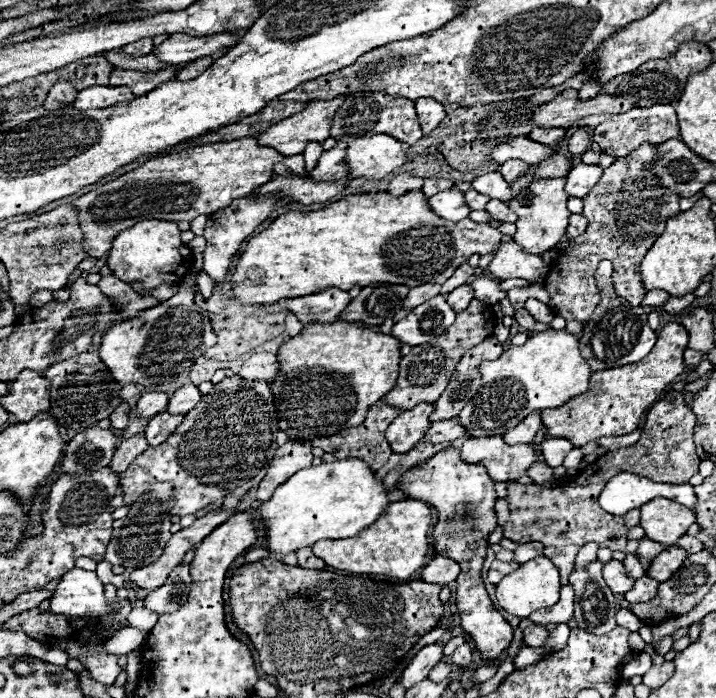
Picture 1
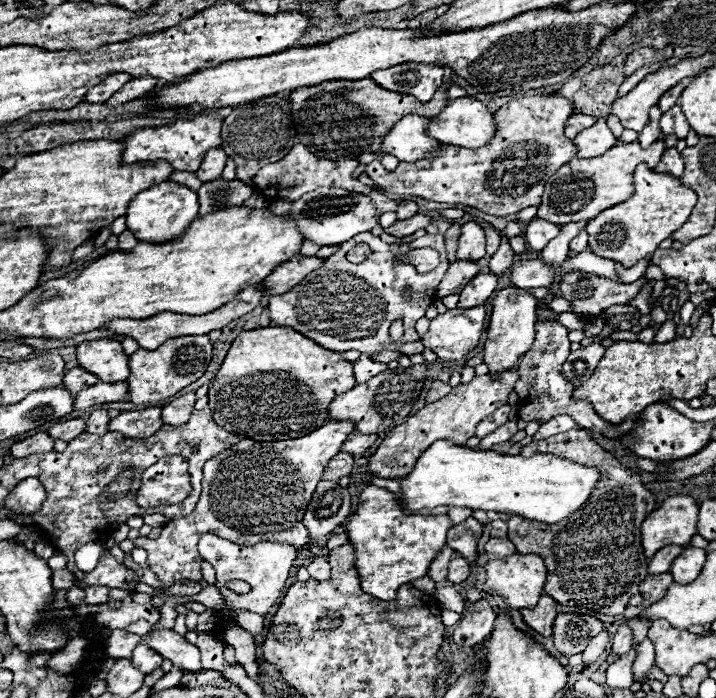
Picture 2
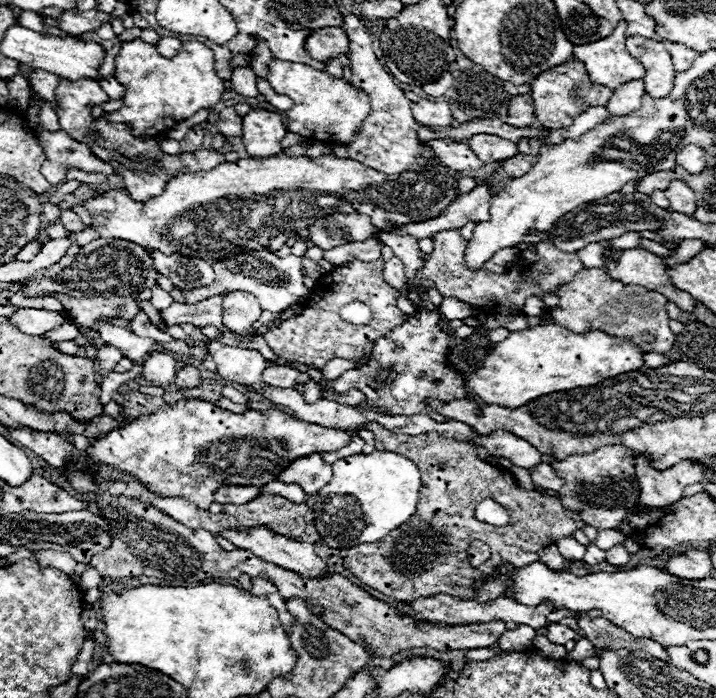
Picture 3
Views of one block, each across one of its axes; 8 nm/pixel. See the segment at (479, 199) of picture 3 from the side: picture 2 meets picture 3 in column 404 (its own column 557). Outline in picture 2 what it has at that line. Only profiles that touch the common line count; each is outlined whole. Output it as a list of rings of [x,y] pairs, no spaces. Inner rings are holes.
[[[532,220],[526,228],[526,242],[528,242],[528,248],[534,250],[534,252],[540,252],[558,232],[560,232],[562,226],[558,224],[552,224],[552,222],[546,222],[546,220]]]

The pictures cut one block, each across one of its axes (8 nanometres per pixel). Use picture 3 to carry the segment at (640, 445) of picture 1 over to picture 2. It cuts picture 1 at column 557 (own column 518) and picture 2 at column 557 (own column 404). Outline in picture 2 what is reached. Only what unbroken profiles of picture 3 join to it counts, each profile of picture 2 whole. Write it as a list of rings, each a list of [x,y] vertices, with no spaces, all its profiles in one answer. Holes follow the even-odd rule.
[[[572,428],[548,440],[536,440],[524,446],[520,454],[554,454],[600,472],[600,484],[596,484],[588,504],[580,512],[560,524],[540,524],[522,516],[510,516],[508,538],[520,554],[538,554],[544,558],[548,568],[544,594],[552,596],[558,604],[580,606],[608,616],[624,614],[628,600],[638,594],[638,586],[648,574],[648,560],[640,544],[640,526],[656,508],[654,494],[644,488],[636,470],[622,466],[614,454],[600,448],[582,428]]]

